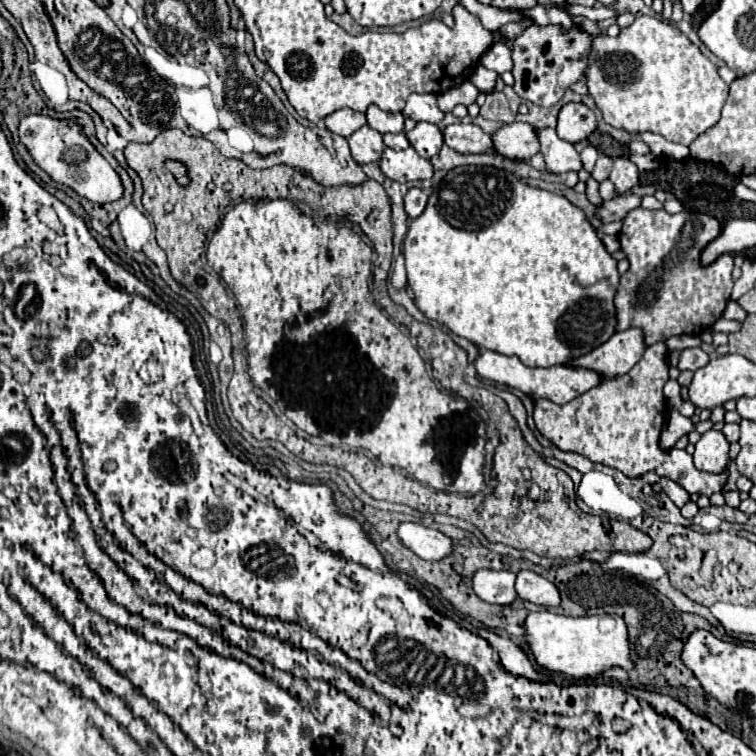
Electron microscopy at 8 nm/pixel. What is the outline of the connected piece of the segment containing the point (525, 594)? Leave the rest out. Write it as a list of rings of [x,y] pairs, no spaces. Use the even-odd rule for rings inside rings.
[[[519,571],[517,581],[515,581],[515,589],[521,599],[531,601],[535,605],[555,607],[561,601],[557,587],[533,571]]]

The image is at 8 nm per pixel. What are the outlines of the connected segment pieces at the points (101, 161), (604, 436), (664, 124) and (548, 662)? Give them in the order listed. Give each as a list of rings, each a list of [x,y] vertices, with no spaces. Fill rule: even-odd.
[[[27,115],[19,125],[19,137],[29,149],[33,161],[47,175],[77,191],[81,197],[95,203],[113,203],[123,197],[123,183],[107,159],[91,145],[83,127],[73,119],[53,119],[47,115]]]
[[[657,341],[647,347],[641,361],[629,373],[605,379],[601,385],[593,387],[593,391],[587,391],[565,405],[557,405],[549,399],[535,399],[535,425],[543,437],[563,451],[581,453],[589,461],[609,465],[627,477],[641,477],[647,471],[653,471],[659,477],[673,479],[687,493],[711,497],[713,493],[723,491],[729,477],[727,469],[723,469],[723,473],[703,473],[695,469],[693,457],[687,451],[663,451],[659,447],[659,433],[667,421],[663,397],[663,385],[669,379],[667,371],[667,345],[665,341]]]
[[[647,15],[637,17],[633,25],[621,29],[617,37],[609,35],[593,37],[585,77],[589,95],[603,113],[605,123],[623,129],[631,135],[645,131],[659,133],[667,141],[681,145],[691,145],[701,133],[705,133],[719,121],[721,109],[729,95],[729,85],[719,77],[717,67],[699,51],[697,45],[693,45],[671,23]]]
[[[551,611],[527,613],[523,621],[525,641],[535,661],[555,673],[571,677],[595,677],[609,667],[633,667],[629,659],[627,625],[619,615],[593,615],[593,617],[567,617]]]

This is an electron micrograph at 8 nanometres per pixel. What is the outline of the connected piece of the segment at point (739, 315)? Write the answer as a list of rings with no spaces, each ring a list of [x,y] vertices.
[[[729,301],[725,311],[723,311],[723,317],[725,319],[735,319],[735,321],[743,321],[747,319],[747,311],[737,303],[737,301]]]

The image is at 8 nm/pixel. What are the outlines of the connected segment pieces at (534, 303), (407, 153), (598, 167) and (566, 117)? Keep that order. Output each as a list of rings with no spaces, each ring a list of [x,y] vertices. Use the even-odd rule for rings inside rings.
[[[493,157],[489,165],[475,165],[475,163],[459,165],[447,171],[443,181],[433,185],[433,193],[429,197],[425,211],[409,225],[409,231],[403,241],[403,255],[405,255],[405,269],[407,269],[407,285],[409,289],[413,289],[413,295],[415,295],[413,301],[425,317],[443,323],[455,335],[465,337],[479,347],[485,347],[503,355],[517,355],[521,363],[525,363],[527,367],[553,367],[553,365],[569,363],[577,357],[587,355],[595,347],[603,345],[615,333],[617,315],[615,315],[613,297],[619,285],[617,261],[607,253],[603,241],[597,237],[585,213],[573,203],[569,203],[563,195],[555,195],[545,189],[537,189],[537,187],[529,187],[527,183],[521,183],[517,175],[495,167]]]
[[[413,147],[403,151],[387,149],[381,157],[381,171],[399,183],[407,181],[419,181],[419,179],[431,179],[433,177],[433,165],[429,159],[423,159],[417,155]]]
[[[601,155],[599,159],[597,159],[597,163],[595,163],[595,169],[593,169],[593,179],[595,181],[603,181],[603,179],[607,179],[609,177],[609,173],[611,173],[611,165],[613,165],[613,161],[611,161],[611,157],[607,157],[607,155]]]
[[[565,103],[557,117],[557,135],[569,143],[587,139],[597,129],[595,113],[583,103]]]

